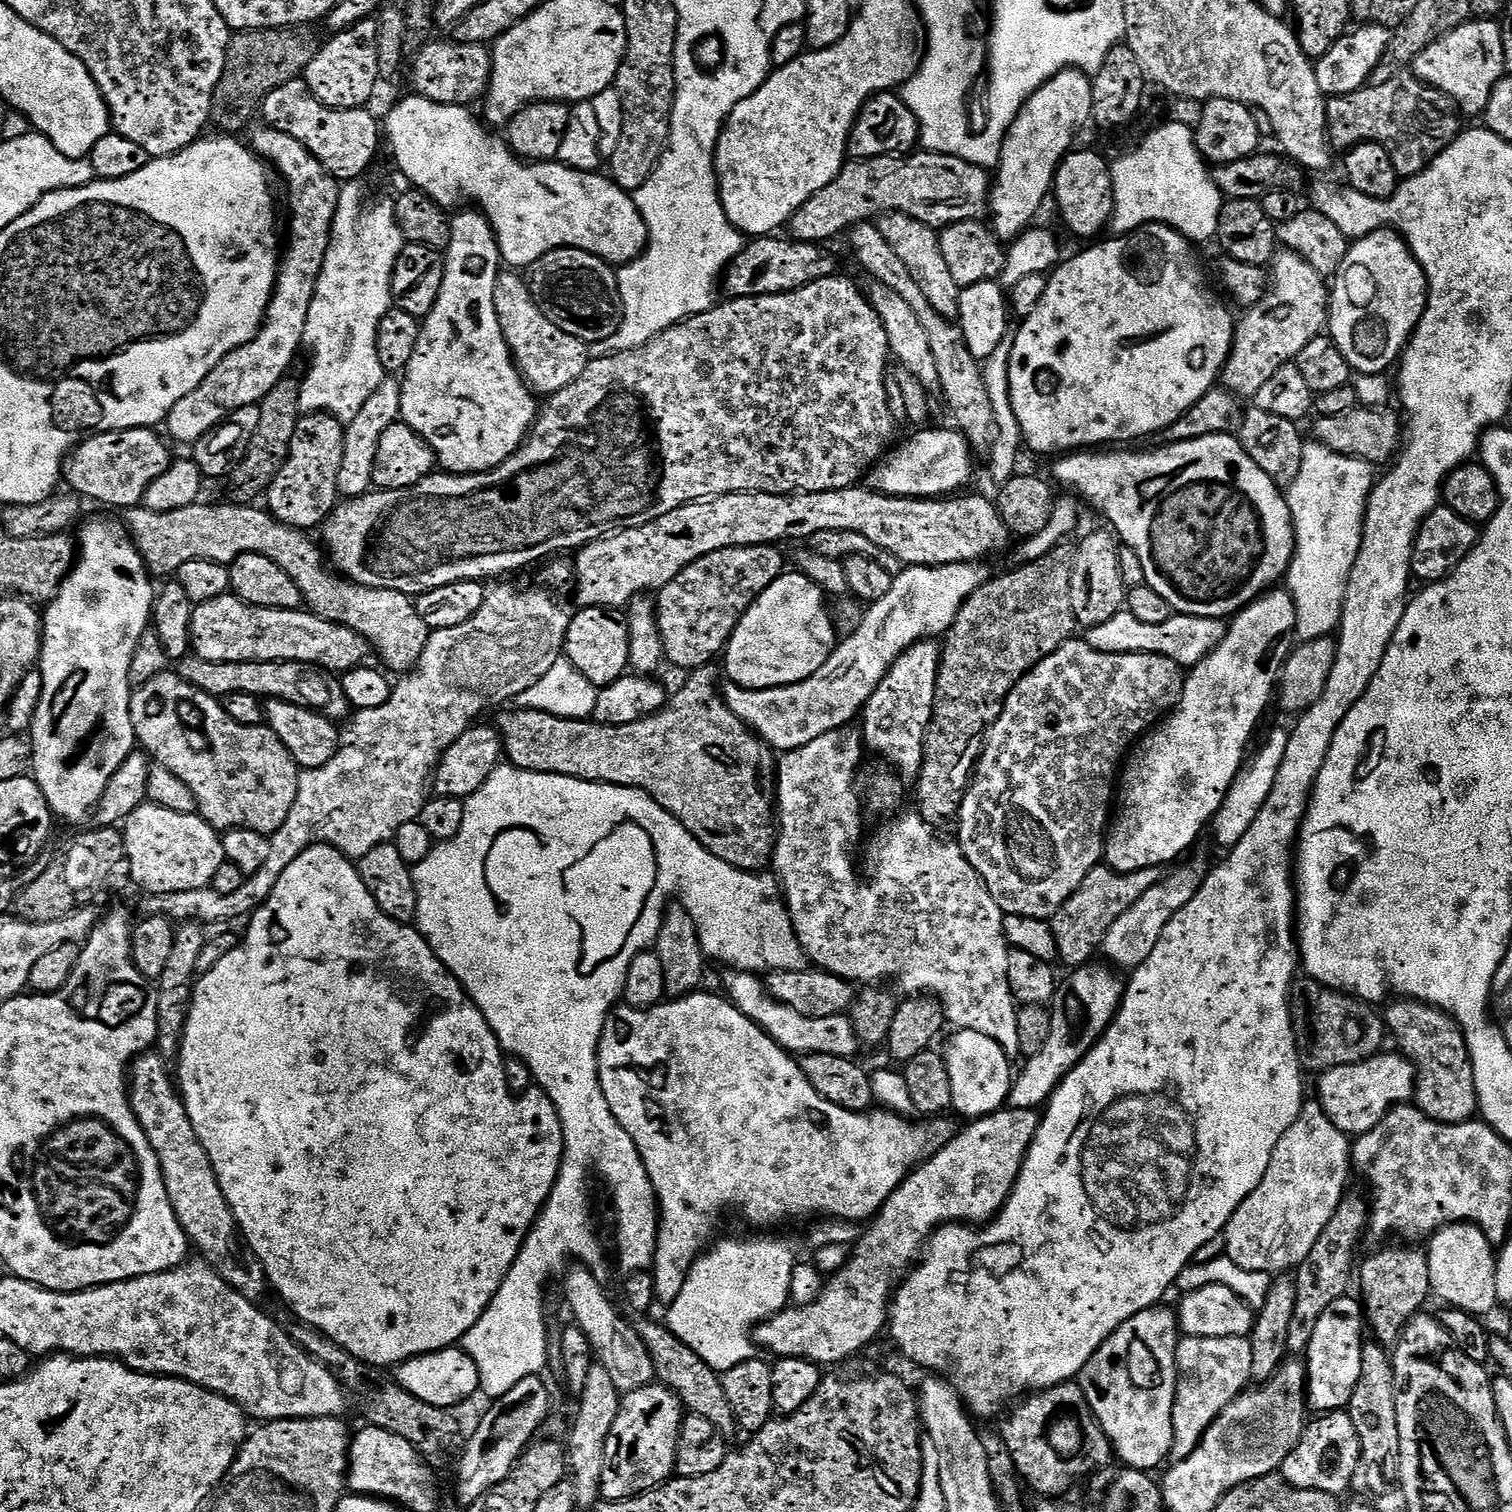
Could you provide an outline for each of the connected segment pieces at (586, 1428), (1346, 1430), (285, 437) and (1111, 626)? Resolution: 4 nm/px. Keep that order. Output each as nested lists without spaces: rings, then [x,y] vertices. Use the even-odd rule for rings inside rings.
[[[599,1362],[593,1363],[589,1367],[586,1382],[579,1389],[579,1392],[580,1409],[576,1412],[576,1421],[570,1424],[570,1435],[566,1440],[566,1452],[570,1457],[570,1468],[574,1476],[576,1472],[574,1483],[578,1491],[579,1507],[591,1509],[598,1500],[598,1485],[604,1465],[604,1455],[606,1454],[606,1438],[610,1438],[614,1418],[618,1418],[622,1393],[615,1388],[613,1379],[610,1378]]]
[[[1329,1411],[1313,1419],[1304,1429],[1298,1446],[1286,1458],[1280,1474],[1288,1484],[1300,1489],[1316,1489],[1339,1497],[1360,1472],[1360,1438],[1347,1411]]]
[[[285,378],[279,380],[271,390],[264,395],[258,405],[260,418],[254,422],[252,439],[248,442],[248,449],[242,458],[242,462],[232,472],[230,483],[236,487],[235,499],[240,502],[256,502],[263,497],[268,488],[274,482],[276,475],[282,470],[291,450],[291,439],[294,436],[295,427],[302,417],[300,407],[299,379]]]
[[[1121,610],[1110,618],[1110,622],[1102,622],[1098,626],[1087,629],[1086,639],[1094,650],[1102,650],[1110,654],[1130,654],[1131,652],[1149,652],[1155,656],[1165,656],[1188,670],[1192,665],[1202,662],[1222,642],[1228,633],[1228,624],[1220,618],[1205,616],[1181,616],[1172,614],[1168,620],[1157,625],[1138,621],[1134,614]]]

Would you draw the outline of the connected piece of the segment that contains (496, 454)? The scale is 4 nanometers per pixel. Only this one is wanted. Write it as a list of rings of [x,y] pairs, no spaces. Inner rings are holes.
[[[464,210],[457,211],[450,223],[452,229],[446,249],[448,257],[442,260],[444,277],[440,280],[440,293],[436,296],[432,313],[423,317],[414,358],[410,358],[402,373],[399,419],[432,447],[441,469],[452,474],[491,472],[507,462],[527,440],[532,425],[536,423],[538,403],[528,381],[516,367],[494,310],[494,286],[502,271],[500,247],[496,245],[494,230],[485,216],[481,220],[464,220]]]

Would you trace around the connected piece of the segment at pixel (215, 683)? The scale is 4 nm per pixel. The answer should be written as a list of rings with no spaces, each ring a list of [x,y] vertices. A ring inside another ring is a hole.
[[[185,658],[179,661],[178,675],[181,680],[186,680],[201,688],[206,694],[217,698],[227,698],[234,694],[250,694],[308,708],[333,722],[347,721],[353,711],[352,703],[346,698],[343,679],[337,673],[321,668],[318,664],[303,664],[289,660],[206,662],[199,658]]]

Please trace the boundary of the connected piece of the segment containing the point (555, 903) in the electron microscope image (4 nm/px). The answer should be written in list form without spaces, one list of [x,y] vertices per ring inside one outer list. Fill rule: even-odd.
[[[497,766],[481,788],[464,800],[462,830],[458,830],[454,839],[437,843],[430,855],[412,868],[414,886],[418,894],[415,927],[428,941],[438,959],[448,967],[448,971],[456,977],[464,991],[480,1007],[480,1012],[486,1018],[488,1025],[492,1027],[492,1033],[500,1040],[500,1046],[505,1053],[509,1057],[518,1057],[529,1066],[539,1087],[543,1088],[550,1102],[554,1102],[564,1127],[564,1161],[560,1163],[560,1173],[550,1190],[548,1200],[537,1216],[536,1223],[529,1230],[527,1238],[524,1239],[518,1258],[510,1266],[502,1286],[494,1294],[482,1318],[478,1318],[476,1325],[464,1335],[462,1341],[464,1353],[477,1364],[480,1375],[479,1391],[483,1394],[485,1392],[488,1396],[493,1395],[492,1397],[514,1389],[514,1386],[523,1379],[541,1375],[544,1372],[543,1368],[548,1364],[548,1324],[544,1321],[544,1287],[547,1286],[548,1279],[556,1275],[559,1277],[573,1262],[579,1262],[592,1270],[598,1269],[600,1240],[596,1237],[595,1226],[592,1225],[592,1200],[588,1197],[588,1175],[592,1171],[596,1171],[604,1179],[604,1184],[612,1195],[612,1208],[616,1211],[616,1252],[620,1255],[623,1271],[629,1273],[651,1269],[656,1258],[658,1231],[656,1188],[650,1182],[650,1174],[646,1170],[638,1146],[630,1138],[630,1134],[626,1134],[618,1118],[614,1118],[606,1102],[606,1094],[600,1085],[600,1041],[596,1036],[552,1036],[552,1028],[604,1028],[604,1024],[608,1021],[608,1013],[617,1007],[618,1001],[623,997],[627,970],[632,959],[640,952],[649,951],[656,943],[656,935],[660,933],[656,924],[636,924],[636,904],[624,904],[624,900],[644,900],[644,896],[648,896],[648,888],[652,888],[652,872],[656,872],[656,864],[652,864],[652,868],[644,872],[644,864],[648,864],[648,856],[652,856],[652,852],[648,852],[648,793],[636,796],[638,791],[639,788],[623,788],[617,784],[593,784],[590,780],[579,780],[549,772],[528,772],[525,768]],[[592,852],[608,852],[608,856],[604,856],[604,860],[612,860],[612,864],[608,864],[608,872],[604,872],[604,864],[592,864]],[[584,864],[588,864],[588,868],[596,868],[596,888],[588,888],[592,880],[588,880],[588,872],[584,872]],[[576,872],[584,876],[584,892],[588,892],[588,896],[580,896],[580,900],[576,900],[576,892],[572,892],[572,876],[576,876]],[[636,872],[640,872],[640,880],[636,880],[640,888],[628,888],[628,880],[632,880]],[[576,928],[580,928],[580,940],[576,940],[576,936],[568,936],[568,940],[564,940],[564,936],[556,936],[556,932],[576,932]]]

